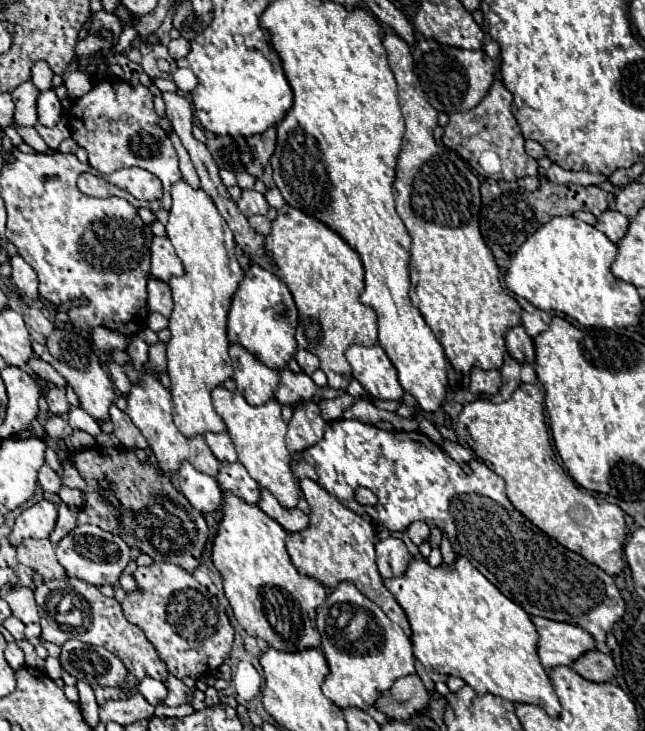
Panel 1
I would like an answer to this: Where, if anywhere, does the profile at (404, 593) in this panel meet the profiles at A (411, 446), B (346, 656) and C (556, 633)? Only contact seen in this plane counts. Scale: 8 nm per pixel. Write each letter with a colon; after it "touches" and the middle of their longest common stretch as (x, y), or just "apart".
A: touches (494, 585)
B: touches (411, 647)
C: touches (535, 644)

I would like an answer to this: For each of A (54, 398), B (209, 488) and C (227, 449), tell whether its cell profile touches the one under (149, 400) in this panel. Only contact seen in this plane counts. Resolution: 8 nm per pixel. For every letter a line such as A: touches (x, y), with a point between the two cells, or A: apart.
A: apart
B: touches (195, 467)
C: touches (211, 449)

